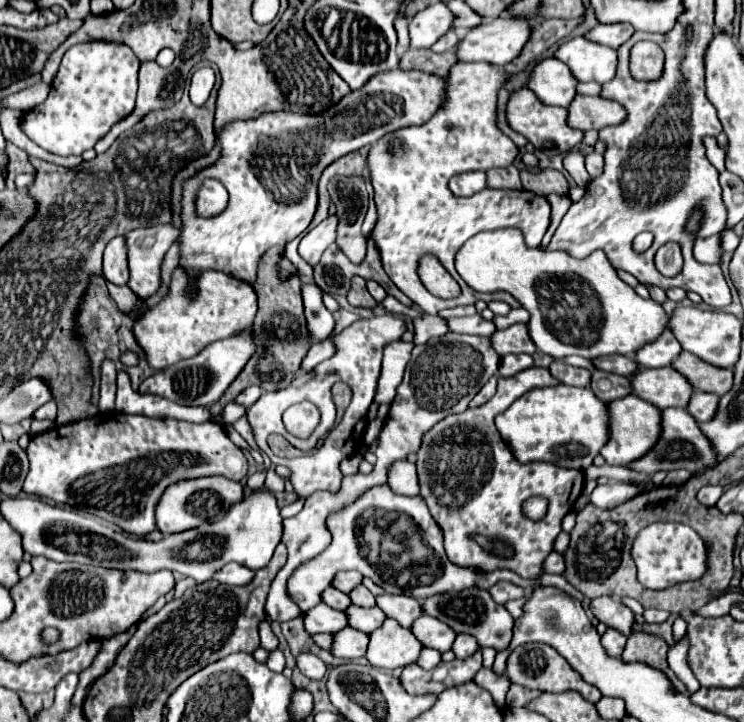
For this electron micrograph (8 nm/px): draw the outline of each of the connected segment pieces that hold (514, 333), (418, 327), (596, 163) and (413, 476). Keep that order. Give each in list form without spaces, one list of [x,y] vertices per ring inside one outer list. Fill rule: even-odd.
[[[513,324],[507,330],[497,330],[497,334],[491,336],[493,348],[499,356],[507,354],[535,354],[537,346],[533,346],[533,340],[529,338],[527,324]]]
[[[421,316],[421,318],[415,318],[413,320],[415,324],[415,344],[425,344],[429,338],[435,338],[435,336],[443,336],[449,332],[449,326],[443,318],[439,316]]]
[[[597,152],[587,154],[585,156],[585,168],[587,168],[587,172],[589,172],[591,178],[601,176],[601,172],[603,172],[603,156],[597,154]]]
[[[395,462],[393,470],[389,470],[389,488],[395,494],[405,494],[405,496],[419,496],[419,482],[417,482],[417,472],[415,464],[411,462]]]

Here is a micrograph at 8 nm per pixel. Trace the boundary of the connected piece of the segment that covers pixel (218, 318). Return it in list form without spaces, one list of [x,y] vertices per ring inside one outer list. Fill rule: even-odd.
[[[177,268],[173,272],[173,282],[169,294],[161,304],[147,311],[135,321],[133,333],[144,350],[149,364],[155,370],[163,370],[179,360],[193,358],[207,344],[229,338],[237,330],[243,330],[253,324],[257,312],[257,296],[251,284],[231,278],[217,270],[203,270],[191,280],[185,268]],[[189,284],[195,284],[195,296],[187,296]]]

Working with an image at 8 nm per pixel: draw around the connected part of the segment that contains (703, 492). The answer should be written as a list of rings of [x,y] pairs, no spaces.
[[[703,486],[703,488],[697,492],[697,500],[699,500],[703,506],[715,506],[715,502],[719,500],[721,494],[723,494],[723,488],[721,488],[721,486]]]

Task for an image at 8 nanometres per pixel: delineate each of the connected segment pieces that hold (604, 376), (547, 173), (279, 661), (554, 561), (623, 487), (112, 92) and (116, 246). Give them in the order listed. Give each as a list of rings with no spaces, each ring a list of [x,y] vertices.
[[[601,370],[592,371],[591,390],[605,402],[623,398],[633,392],[631,378]]]
[[[539,168],[539,170],[521,170],[521,182],[523,190],[529,190],[539,196],[547,194],[569,194],[569,184],[565,176],[553,168]]]
[[[273,650],[271,656],[269,656],[269,660],[267,660],[267,666],[269,666],[269,670],[273,670],[273,672],[283,672],[283,668],[285,668],[283,662],[285,662],[283,652],[281,652],[281,650]]]
[[[551,552],[551,554],[545,558],[545,562],[543,562],[543,570],[545,570],[545,572],[551,572],[551,574],[563,574],[563,570],[565,570],[565,560],[563,560],[563,556],[557,554],[557,552]]]
[[[609,482],[605,486],[597,486],[591,494],[591,504],[601,508],[617,508],[619,504],[635,498],[639,488],[627,482]]]
[[[85,42],[73,46],[63,56],[47,100],[25,112],[25,134],[41,148],[59,156],[79,156],[93,148],[121,118],[133,112],[139,64],[141,62],[127,46],[107,42]]]
[[[125,236],[113,238],[103,254],[103,274],[109,282],[123,286],[129,282],[129,264],[127,264],[127,246]]]

